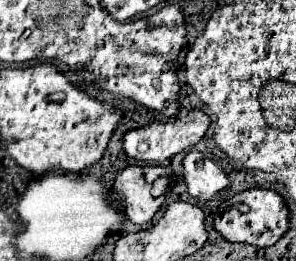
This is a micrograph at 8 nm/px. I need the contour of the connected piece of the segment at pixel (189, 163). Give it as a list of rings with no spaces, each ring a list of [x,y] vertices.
[[[188,152],[182,160],[182,180],[188,188],[188,194],[200,202],[210,200],[216,192],[230,186],[226,174],[202,152]]]

